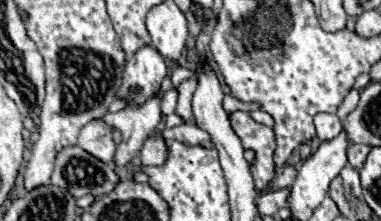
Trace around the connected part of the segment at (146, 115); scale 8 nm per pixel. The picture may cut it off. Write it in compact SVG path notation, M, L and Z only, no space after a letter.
M169 78L163 80L159 96L153 96L151 100L147 100L147 104L141 104L139 108L135 108L135 104L127 104L127 108L123 108L115 114L107 114L103 118L109 124L113 124L117 130L121 130L121 134L123 134L123 142L117 146L117 152L115 152L117 166L125 166L127 162L131 162L131 158L143 146L143 140L147 140L147 136L159 126L159 122L161 122L159 102L161 102L161 96L165 90L171 90Z

